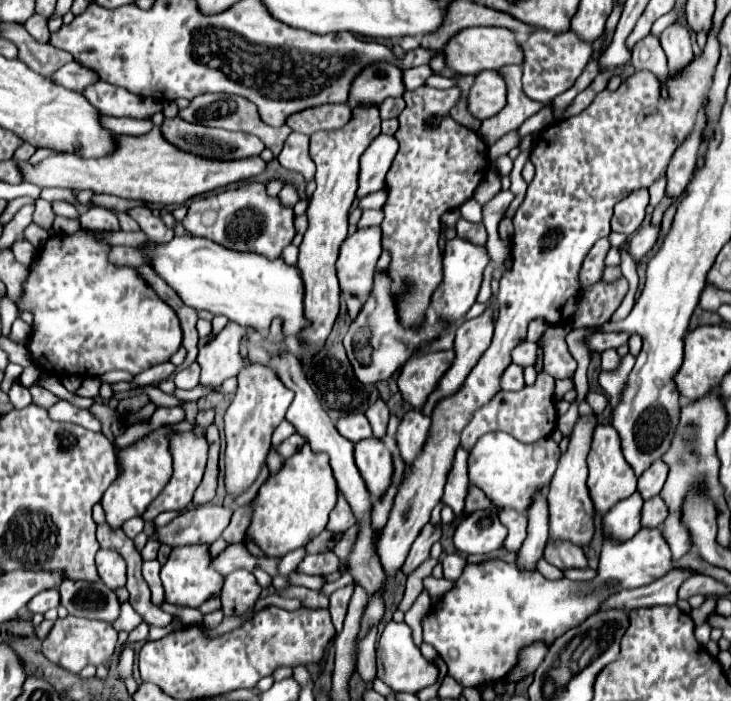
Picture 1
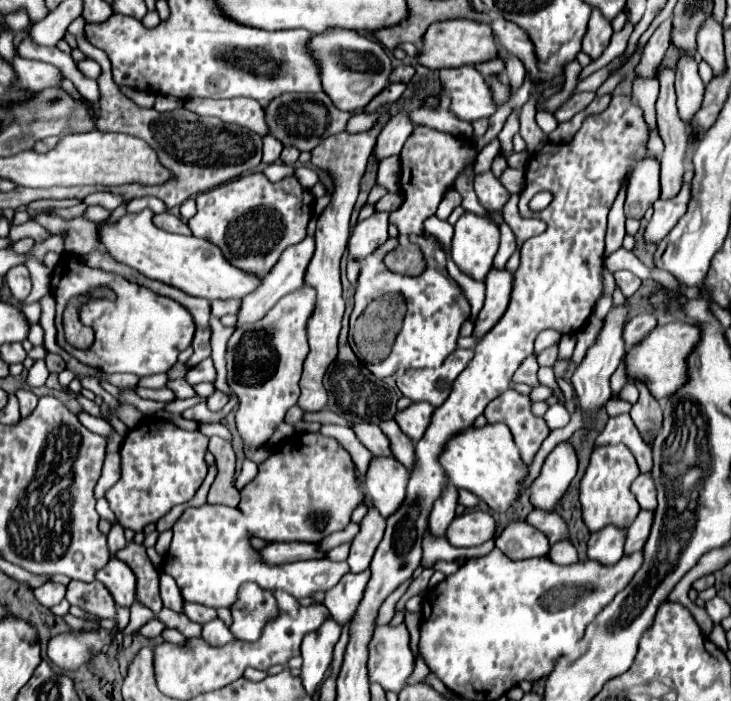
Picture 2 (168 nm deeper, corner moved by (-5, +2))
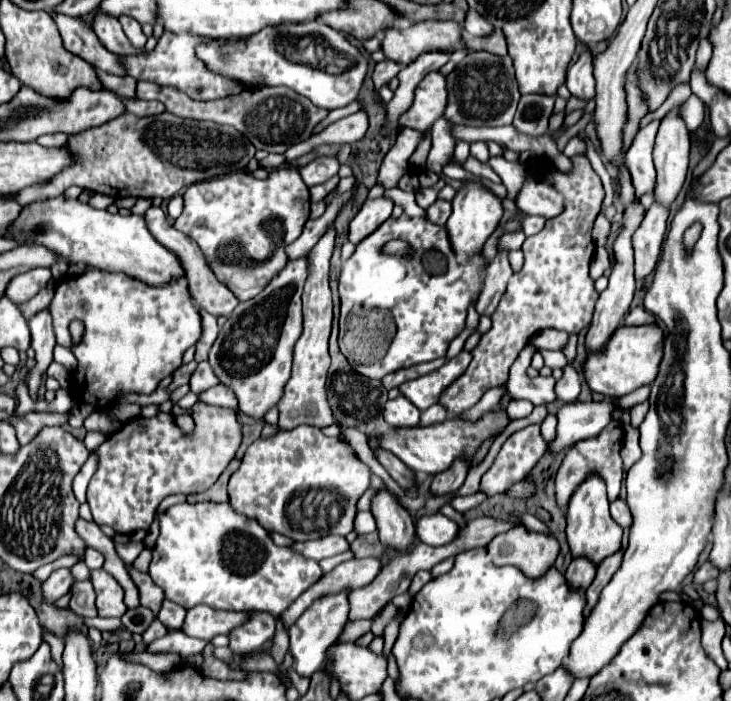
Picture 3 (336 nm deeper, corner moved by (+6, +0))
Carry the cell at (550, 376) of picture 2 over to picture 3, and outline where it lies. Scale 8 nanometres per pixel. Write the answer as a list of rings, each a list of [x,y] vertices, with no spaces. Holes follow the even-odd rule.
[[[603,398],[601,402],[563,404],[557,412],[557,438],[549,444],[549,450],[559,452],[561,448],[579,442],[581,438],[593,438],[613,420],[615,408],[617,404],[611,398]]]

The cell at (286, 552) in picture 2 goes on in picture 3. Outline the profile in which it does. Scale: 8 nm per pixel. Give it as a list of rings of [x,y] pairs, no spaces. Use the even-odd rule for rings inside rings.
[[[325,536],[319,540],[309,540],[309,542],[297,542],[293,544],[293,548],[303,554],[305,558],[313,558],[315,562],[335,556],[335,554],[343,554],[349,550],[349,542],[345,540],[345,536]]]

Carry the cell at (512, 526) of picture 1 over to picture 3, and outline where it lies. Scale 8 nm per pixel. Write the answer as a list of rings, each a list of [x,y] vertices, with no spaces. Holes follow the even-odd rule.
[[[513,526],[487,544],[487,554],[495,566],[517,566],[527,578],[541,578],[555,564],[559,542],[553,534]]]

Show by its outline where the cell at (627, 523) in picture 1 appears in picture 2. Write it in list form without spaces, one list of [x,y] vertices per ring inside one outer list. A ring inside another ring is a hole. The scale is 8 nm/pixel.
[[[612,524],[598,532],[592,532],[588,540],[588,558],[602,564],[616,564],[624,556],[626,534],[628,528],[618,528]]]

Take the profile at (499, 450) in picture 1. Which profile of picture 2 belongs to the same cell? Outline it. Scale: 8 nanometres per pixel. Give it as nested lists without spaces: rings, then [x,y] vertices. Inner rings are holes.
[[[486,424],[482,428],[460,432],[460,436],[454,436],[452,444],[444,448],[440,462],[454,486],[470,490],[494,512],[506,512],[512,506],[512,502],[522,494],[524,480],[530,472],[530,464],[520,458],[520,450],[506,424]]]

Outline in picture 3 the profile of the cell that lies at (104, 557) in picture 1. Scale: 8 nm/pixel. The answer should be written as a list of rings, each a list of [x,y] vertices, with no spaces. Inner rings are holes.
[[[105,570],[91,572],[91,582],[97,592],[97,612],[101,618],[121,618],[127,612],[123,602],[123,588]]]

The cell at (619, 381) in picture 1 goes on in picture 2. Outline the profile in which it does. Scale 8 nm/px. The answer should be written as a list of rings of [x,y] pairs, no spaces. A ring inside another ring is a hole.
[[[630,414],[610,416],[606,422],[606,428],[596,438],[598,446],[600,444],[612,444],[612,442],[626,444],[632,450],[632,454],[636,456],[636,462],[640,464],[640,472],[648,472],[652,468],[652,450],[644,444]]]

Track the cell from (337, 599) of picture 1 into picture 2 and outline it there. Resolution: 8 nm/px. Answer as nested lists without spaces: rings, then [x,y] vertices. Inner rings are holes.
[[[348,572],[340,584],[336,584],[336,588],[332,588],[332,592],[326,592],[324,598],[324,606],[330,610],[332,618],[340,624],[346,626],[348,620],[352,618],[352,612],[356,612],[360,600],[362,600],[362,592],[364,586],[368,582],[370,572]]]

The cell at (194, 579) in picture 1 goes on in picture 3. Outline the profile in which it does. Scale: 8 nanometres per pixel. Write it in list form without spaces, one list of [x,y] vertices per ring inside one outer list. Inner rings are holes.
[[[175,504],[159,514],[159,530],[153,560],[149,564],[149,576],[165,592],[167,600],[185,608],[207,604],[219,610],[261,610],[279,618],[299,594],[323,576],[315,560],[303,558],[293,548],[277,546],[271,540],[271,534],[257,520],[235,512],[231,504]]]

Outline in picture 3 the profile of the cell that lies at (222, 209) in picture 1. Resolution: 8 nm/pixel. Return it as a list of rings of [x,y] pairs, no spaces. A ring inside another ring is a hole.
[[[279,166],[265,180],[257,180],[245,172],[233,172],[189,186],[183,194],[183,212],[173,226],[199,244],[219,282],[239,300],[249,300],[289,262],[285,248],[301,236],[307,216],[309,188],[299,170]]]

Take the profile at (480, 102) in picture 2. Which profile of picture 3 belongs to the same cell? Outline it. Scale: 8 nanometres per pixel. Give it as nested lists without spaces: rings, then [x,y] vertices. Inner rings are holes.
[[[441,72],[427,74],[419,86],[415,88],[413,104],[407,112],[401,114],[399,126],[401,128],[413,128],[413,130],[427,130],[433,126],[433,122],[443,116],[447,102],[447,88],[445,88],[445,76]]]

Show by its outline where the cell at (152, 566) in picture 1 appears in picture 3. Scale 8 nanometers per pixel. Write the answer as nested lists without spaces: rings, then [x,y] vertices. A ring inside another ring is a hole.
[[[165,600],[161,612],[157,614],[157,618],[163,622],[165,628],[169,628],[169,630],[181,630],[185,614],[187,614],[187,610],[183,606],[177,606],[175,602]]]

